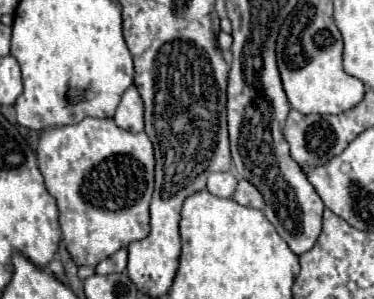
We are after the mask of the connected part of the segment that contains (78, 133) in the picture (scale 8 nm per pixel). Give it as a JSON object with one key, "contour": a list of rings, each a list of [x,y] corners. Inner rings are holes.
{"contour":[[[88,117],[76,125],[64,125],[64,127],[48,127],[44,131],[40,131],[40,139],[38,139],[38,165],[40,165],[40,171],[44,175],[44,181],[46,181],[46,189],[50,191],[50,195],[58,201],[59,210],[59,223],[62,233],[62,241],[68,249],[68,253],[72,255],[74,263],[76,265],[92,265],[96,267],[102,259],[114,255],[118,249],[126,249],[132,241],[138,241],[138,239],[144,239],[148,233],[150,233],[150,213],[148,213],[148,207],[150,207],[150,199],[152,199],[152,191],[154,191],[154,149],[152,149],[152,141],[148,139],[148,135],[142,131],[142,133],[130,133],[130,131],[124,131],[120,129],[114,119],[96,119],[96,117]]]}

